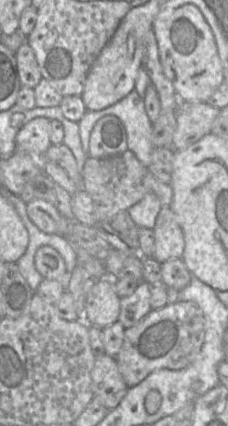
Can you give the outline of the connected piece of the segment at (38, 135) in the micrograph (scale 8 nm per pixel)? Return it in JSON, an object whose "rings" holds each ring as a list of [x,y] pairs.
{"rings":[[[44,117],[34,118],[25,124],[16,136],[17,150],[42,158],[52,145],[50,141],[51,120]]]}

